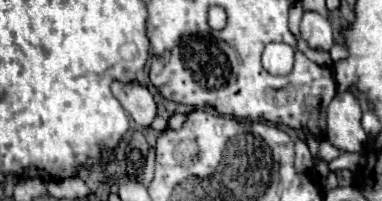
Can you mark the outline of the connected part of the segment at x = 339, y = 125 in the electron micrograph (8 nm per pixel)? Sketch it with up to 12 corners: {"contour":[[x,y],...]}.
{"contour":[[350,92],[328,106],[326,140],[362,152],[362,110]]}

